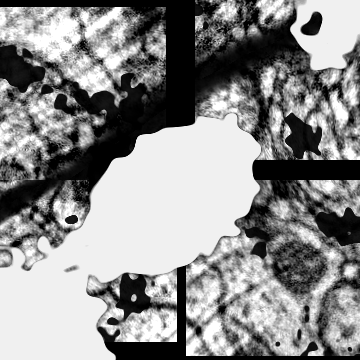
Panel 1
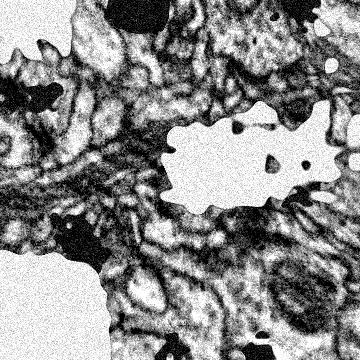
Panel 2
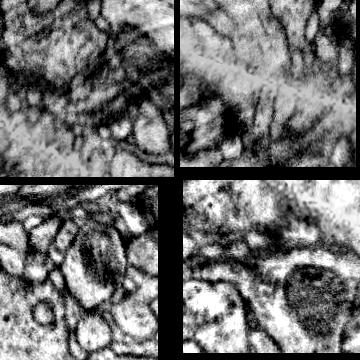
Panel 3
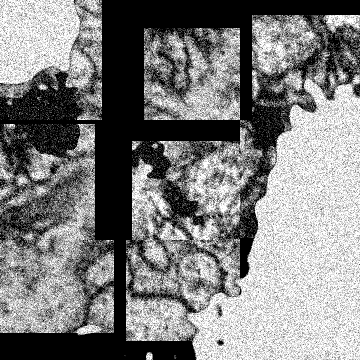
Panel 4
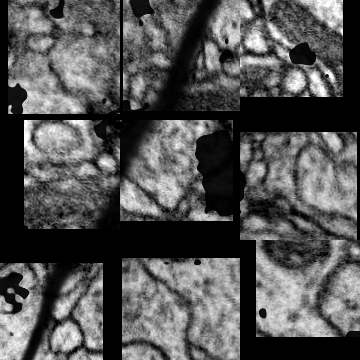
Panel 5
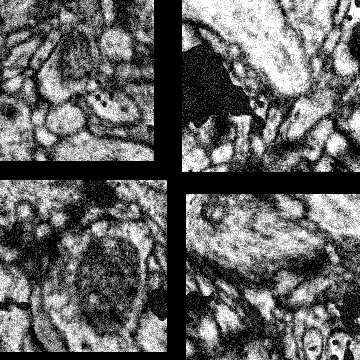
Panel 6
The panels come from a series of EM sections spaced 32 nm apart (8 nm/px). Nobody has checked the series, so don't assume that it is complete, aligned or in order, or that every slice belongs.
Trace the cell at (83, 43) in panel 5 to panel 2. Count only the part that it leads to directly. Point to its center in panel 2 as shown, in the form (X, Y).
(42, 77)

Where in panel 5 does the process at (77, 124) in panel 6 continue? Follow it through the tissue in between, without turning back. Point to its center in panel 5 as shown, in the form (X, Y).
(67, 337)

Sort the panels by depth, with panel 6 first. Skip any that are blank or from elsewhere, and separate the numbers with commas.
6, 3, 2, 4, 1, 5

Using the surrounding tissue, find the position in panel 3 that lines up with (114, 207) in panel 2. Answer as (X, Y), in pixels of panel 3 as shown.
(96, 221)

